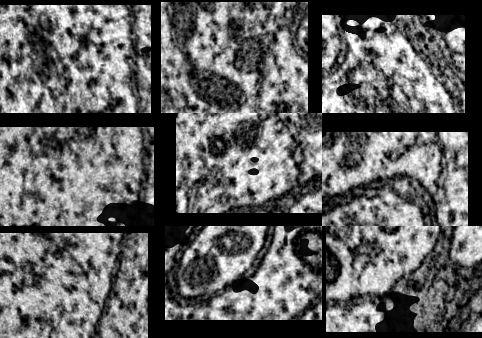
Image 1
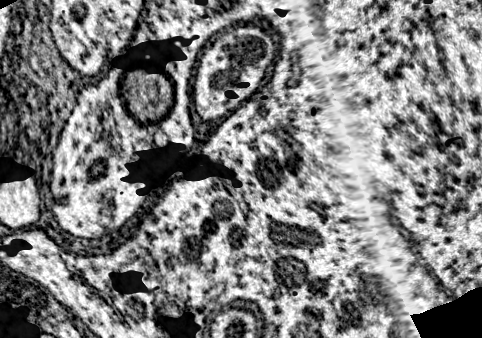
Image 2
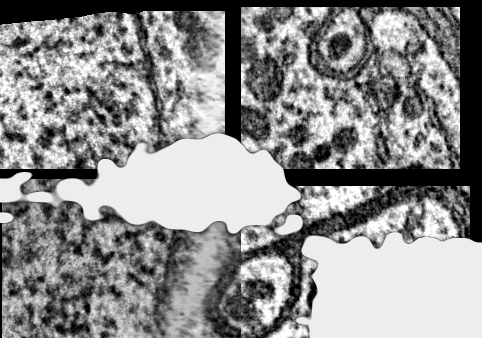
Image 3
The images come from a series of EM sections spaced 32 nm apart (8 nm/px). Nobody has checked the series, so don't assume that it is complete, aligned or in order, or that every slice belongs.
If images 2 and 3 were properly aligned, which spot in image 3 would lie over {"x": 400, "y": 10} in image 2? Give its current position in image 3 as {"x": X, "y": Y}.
{"x": 81, "y": 265}

